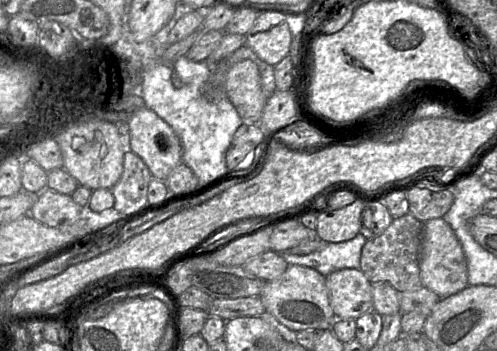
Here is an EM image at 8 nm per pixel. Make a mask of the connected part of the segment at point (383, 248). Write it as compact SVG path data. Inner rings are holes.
M412 214L394 218L379 236L368 239L362 248L360 270L373 283L385 282L398 292L418 289L422 286L419 260L423 238L423 222Z

